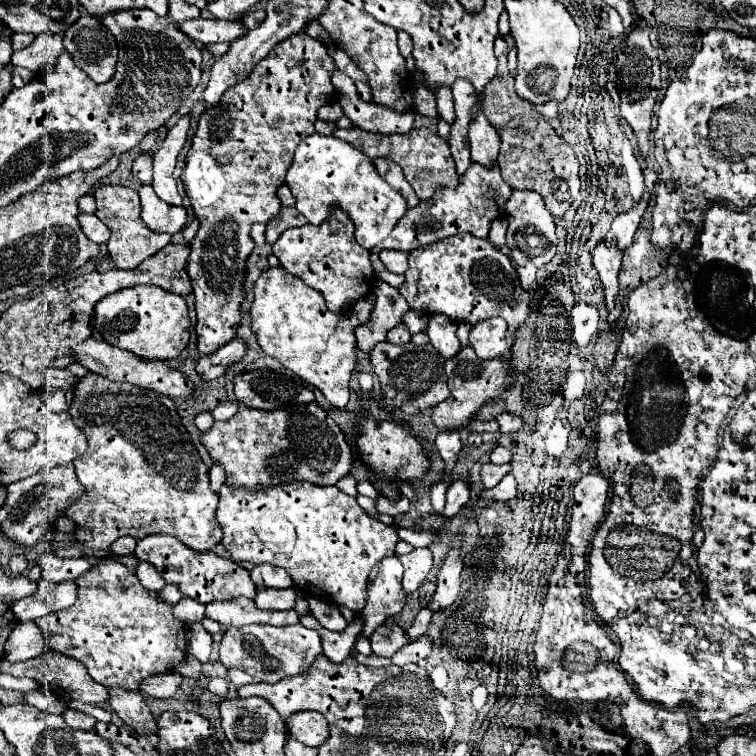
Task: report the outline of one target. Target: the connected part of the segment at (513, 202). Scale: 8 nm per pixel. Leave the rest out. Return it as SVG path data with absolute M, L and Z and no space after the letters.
M512 189L512 195L506 201L504 209L506 209L506 219L508 219L506 241L512 251L510 259L516 265L534 263L536 267L544 267L556 253L556 225L554 225L552 215L544 207L544 199L536 191Z

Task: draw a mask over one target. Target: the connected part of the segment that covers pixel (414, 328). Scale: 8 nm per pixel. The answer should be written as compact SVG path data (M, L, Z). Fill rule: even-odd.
M408 311L404 317L402 317L402 323L408 325L410 333L418 333L418 331L426 331L428 327L428 315L422 313L422 311Z

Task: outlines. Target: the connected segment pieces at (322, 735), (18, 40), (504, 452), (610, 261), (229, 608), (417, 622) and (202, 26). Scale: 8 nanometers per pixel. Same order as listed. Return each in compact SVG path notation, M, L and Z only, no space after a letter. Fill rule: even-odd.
M318 711L296 713L294 717L290 717L290 721L286 721L286 727L288 727L288 735L292 739L296 739L308 747L320 747L330 735L326 719Z
M14 33L14 35L12 35L12 49L20 51L20 49L28 47L32 41L34 41L34 35L28 35L28 33Z
M498 445L492 453L490 453L490 461L494 463L494 465L502 465L502 463L510 463L510 451L506 449L506 447L502 447L502 445Z
M600 241L594 249L594 267L600 275L600 281L604 283L604 295L606 295L606 305L608 305L608 323L612 325L620 313L622 313L622 303L618 301L618 271L622 263L622 249L612 243L606 245L606 241Z
M232 599L232 601L214 601L206 605L206 617L230 625L242 627L250 623L268 623L268 625L294 625L300 621L294 609L290 611L262 611L250 599Z
M424 607L424 609L416 615L416 619L414 619L412 627L408 629L408 635L410 635L412 639L416 639L416 637L420 637L422 633L426 633L426 629L428 629L428 625L430 625L430 619L432 619L432 615L434 615L434 611L432 611L432 609L428 609L428 607Z
M194 19L194 21L184 21L180 25L182 33L186 33L190 39L210 45L210 43L232 43L238 37L246 35L244 23L240 19L236 21L224 21L224 19Z

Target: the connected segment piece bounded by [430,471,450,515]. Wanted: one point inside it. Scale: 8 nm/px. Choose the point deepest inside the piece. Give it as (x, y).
(438, 494)

